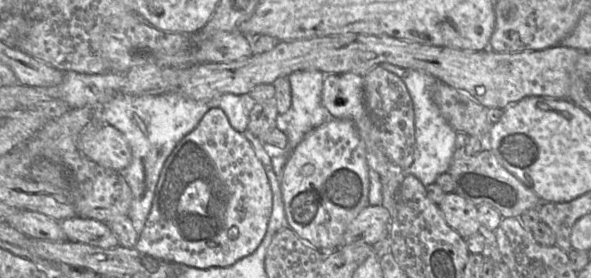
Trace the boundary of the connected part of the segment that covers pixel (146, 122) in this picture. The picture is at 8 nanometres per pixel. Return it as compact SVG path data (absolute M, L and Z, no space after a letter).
M67 71L60 84L43 88L43 92L63 100L70 108L89 104L100 106L103 124L115 127L125 136L132 152L132 161L120 173L132 191L128 217L140 234L150 213L162 168L178 142L192 132L213 108L221 109L232 128L243 134L248 128L251 109L245 105L243 95L228 93L207 101L196 101L181 93L135 96L123 92L124 83L123 73L82 74Z

